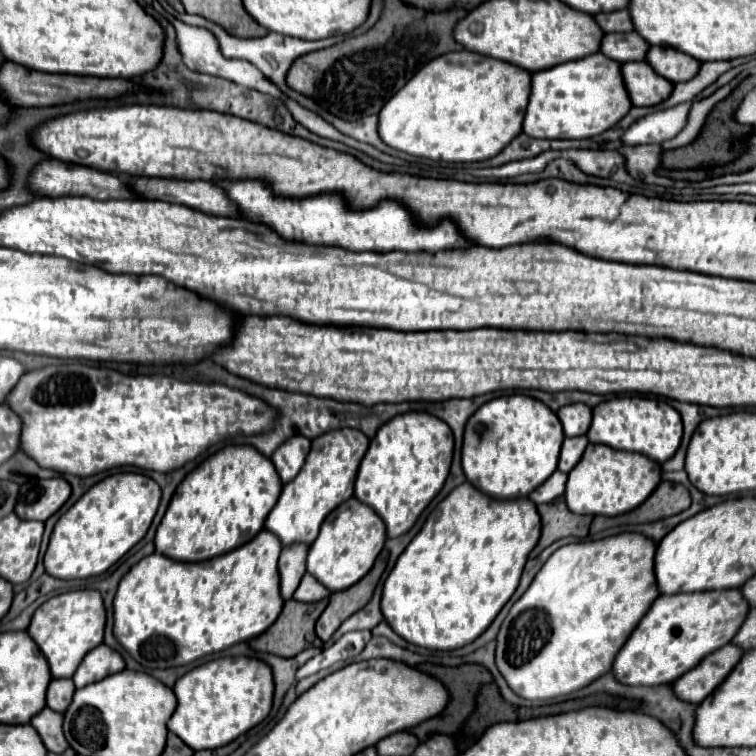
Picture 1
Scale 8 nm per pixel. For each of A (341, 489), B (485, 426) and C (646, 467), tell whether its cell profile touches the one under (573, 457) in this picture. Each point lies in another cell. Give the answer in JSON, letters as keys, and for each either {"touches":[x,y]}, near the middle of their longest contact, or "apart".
{"A":"apart","B":{"touches":[559,453]},"C":{"touches":[579,459]}}

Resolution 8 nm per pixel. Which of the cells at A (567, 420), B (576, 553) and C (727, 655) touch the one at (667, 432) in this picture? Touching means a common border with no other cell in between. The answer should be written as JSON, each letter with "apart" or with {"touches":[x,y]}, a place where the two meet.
{"A":{"touches":[590,422]},"B":"apart","C":"apart"}

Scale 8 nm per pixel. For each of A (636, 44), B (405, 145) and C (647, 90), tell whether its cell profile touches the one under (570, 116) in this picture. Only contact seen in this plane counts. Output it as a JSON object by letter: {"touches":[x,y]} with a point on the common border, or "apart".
{"A":{"touches":[609,57]},"B":{"touches":[526,102]},"C":{"touches":[625,86]}}

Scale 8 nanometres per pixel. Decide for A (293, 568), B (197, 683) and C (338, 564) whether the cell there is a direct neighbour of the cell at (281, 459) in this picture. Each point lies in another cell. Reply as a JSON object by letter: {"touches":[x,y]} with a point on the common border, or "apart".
{"A":"apart","B":"apart","C":"apart"}

